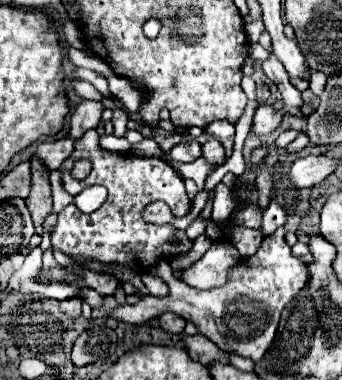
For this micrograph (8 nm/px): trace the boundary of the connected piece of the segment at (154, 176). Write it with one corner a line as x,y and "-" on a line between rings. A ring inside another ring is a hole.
89,130
77,140
73,154
61,164
63,186
71,196
77,196
83,188
101,184
109,190
109,196
103,202
103,206
91,214
83,214
75,204
69,204
67,208
63,208
59,212
57,226
51,234
51,246
55,250
61,250
73,256
75,260
91,258
107,264
129,264
131,270
137,274
145,274
149,266
157,264
163,258
185,254
191,248
191,240
187,238
185,232
175,230
171,224
157,226
157,224
145,222
143,218
145,206
155,200
165,202
171,208
173,216
185,216
189,212
191,204
185,194
183,178
179,176
179,172
161,158
137,158
129,154
107,152
99,148
97,140
99,140
97,130
-
77,160
89,160
93,166
89,176
83,180
75,180
71,176
73,164
-
171,236
175,236
179,242
175,244
169,242

